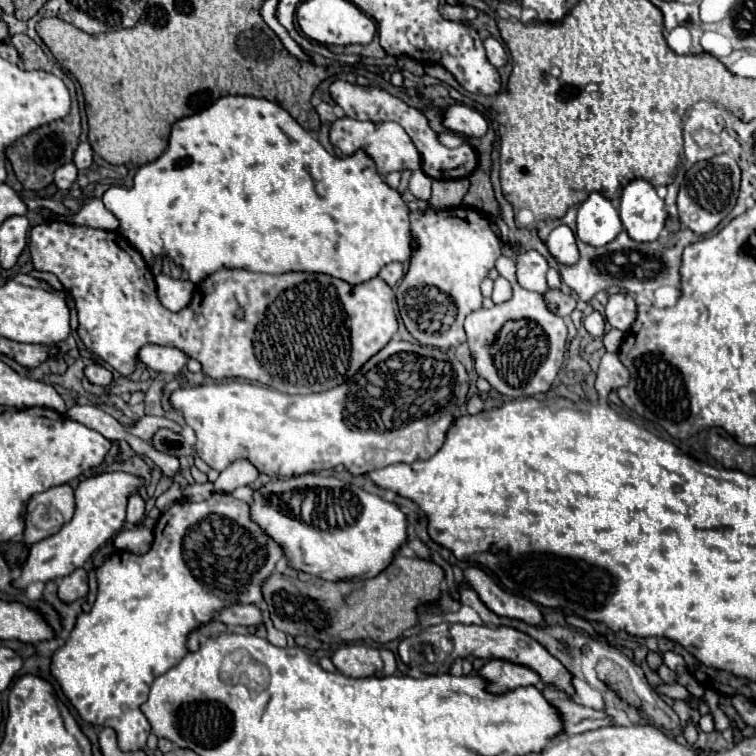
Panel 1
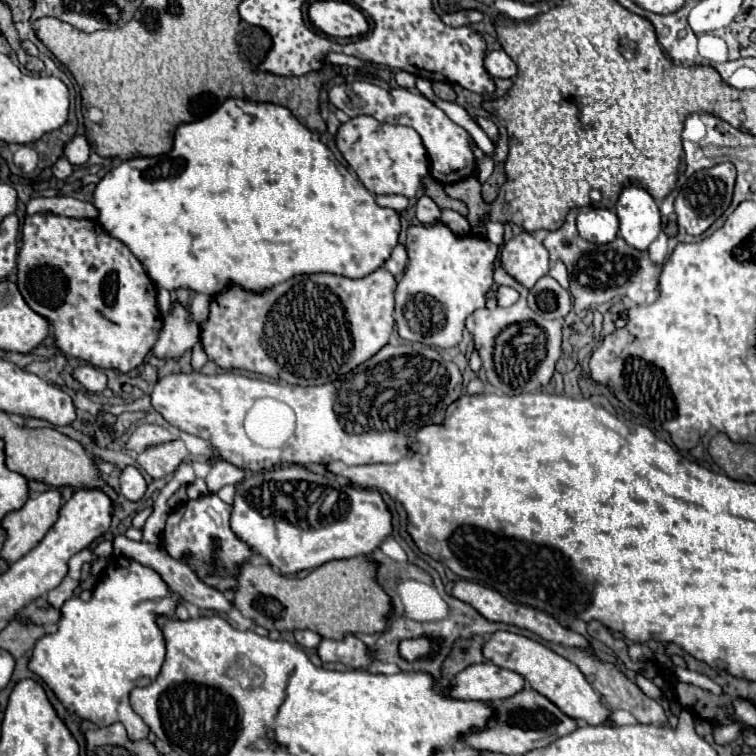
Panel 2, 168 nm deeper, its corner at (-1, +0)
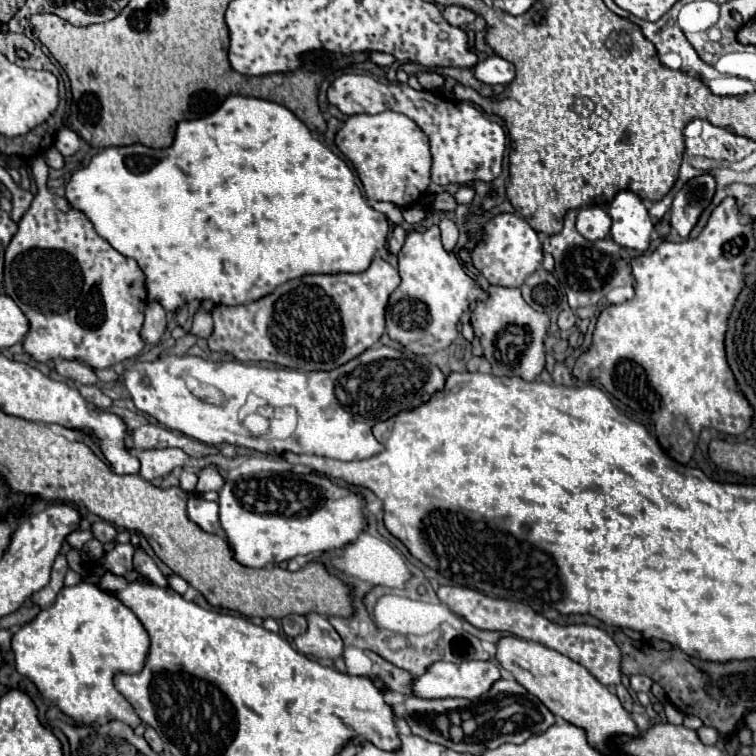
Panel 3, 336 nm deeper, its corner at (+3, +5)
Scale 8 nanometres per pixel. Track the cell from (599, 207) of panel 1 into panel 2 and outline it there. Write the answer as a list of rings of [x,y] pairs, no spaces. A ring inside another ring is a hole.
[[[589,208],[579,212],[577,230],[583,240],[593,244],[609,244],[617,238],[619,218],[607,208]]]

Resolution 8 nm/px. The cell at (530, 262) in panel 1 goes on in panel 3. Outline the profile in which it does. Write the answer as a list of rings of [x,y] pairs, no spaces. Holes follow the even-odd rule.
[[[499,213],[491,217],[481,229],[483,229],[481,241],[473,249],[473,267],[491,285],[521,287],[543,259],[543,249],[541,249],[537,233],[517,213]]]

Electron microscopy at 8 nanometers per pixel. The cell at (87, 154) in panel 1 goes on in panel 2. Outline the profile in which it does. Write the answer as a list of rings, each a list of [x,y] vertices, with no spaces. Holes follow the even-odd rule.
[[[75,136],[67,146],[65,146],[65,158],[73,164],[73,166],[79,166],[79,164],[85,164],[89,160],[89,142],[85,136]]]

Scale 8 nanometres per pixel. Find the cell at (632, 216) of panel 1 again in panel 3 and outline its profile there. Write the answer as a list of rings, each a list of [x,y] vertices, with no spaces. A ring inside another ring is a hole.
[[[619,191],[609,205],[611,237],[617,245],[647,251],[653,223],[643,201],[633,191]]]

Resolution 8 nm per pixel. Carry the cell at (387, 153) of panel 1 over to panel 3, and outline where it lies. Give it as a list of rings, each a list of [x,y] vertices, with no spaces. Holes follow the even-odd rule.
[[[383,111],[377,115],[351,115],[339,129],[335,143],[353,163],[369,199],[389,201],[399,209],[423,199],[431,183],[429,139],[409,117],[395,111]]]

